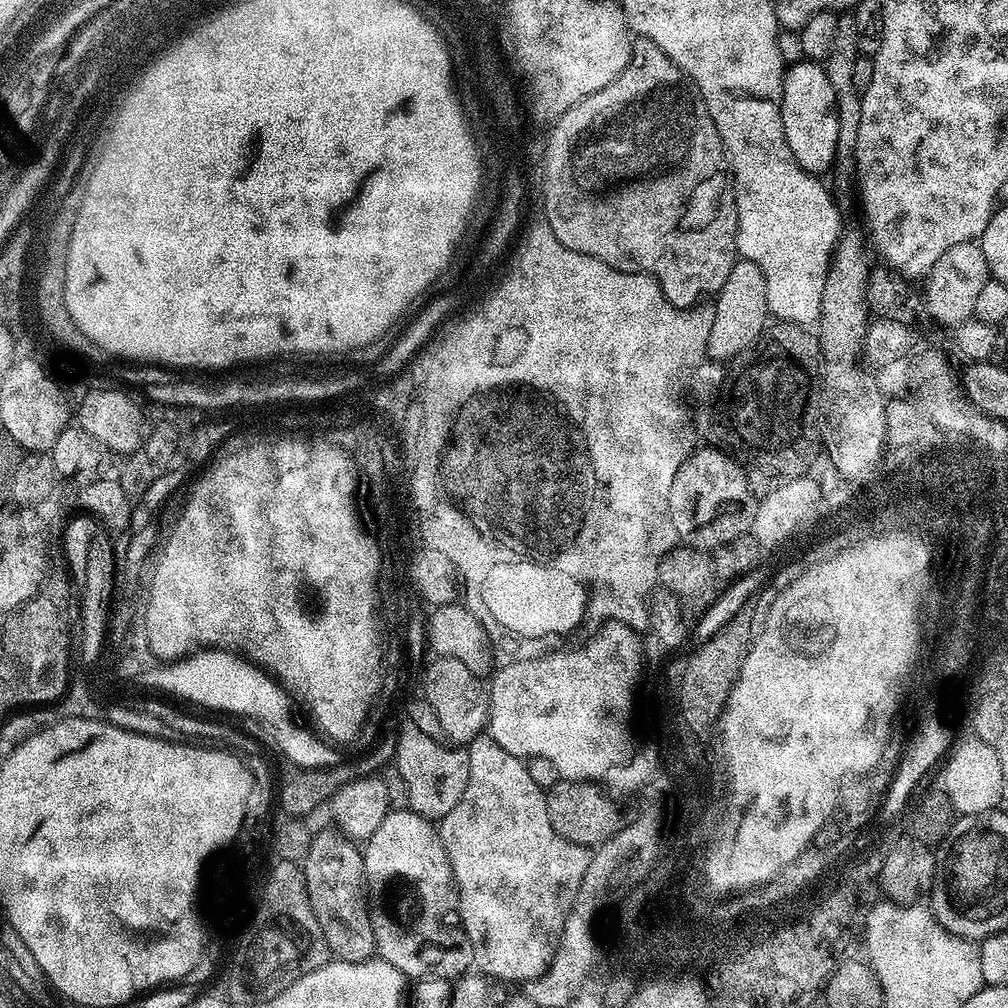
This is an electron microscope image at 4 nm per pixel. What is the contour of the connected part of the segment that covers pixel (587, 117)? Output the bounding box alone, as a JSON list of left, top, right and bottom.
[547,38,738,308]

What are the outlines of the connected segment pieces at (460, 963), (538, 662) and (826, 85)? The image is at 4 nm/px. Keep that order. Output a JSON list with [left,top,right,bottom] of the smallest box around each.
[[362,810,473,982],[486,625,653,787],[780,58,839,174]]

